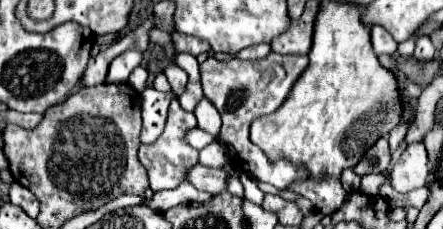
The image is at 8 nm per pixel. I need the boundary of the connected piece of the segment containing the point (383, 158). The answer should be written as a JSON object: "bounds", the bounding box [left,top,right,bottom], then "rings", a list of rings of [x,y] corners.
{"bounds":[356,138,390,174],"rings":[[[378,138],[376,144],[362,156],[362,160],[356,164],[356,174],[382,174],[390,166],[390,150],[388,150],[388,138]]]}

